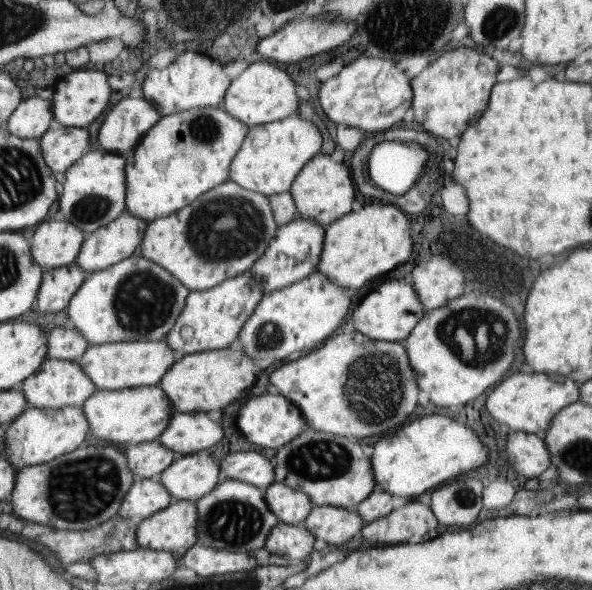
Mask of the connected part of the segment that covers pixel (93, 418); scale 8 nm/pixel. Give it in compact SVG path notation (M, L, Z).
M159 385L122 390L97 390L81 406L88 419L90 434L119 444L141 444L159 439L176 414L167 393Z

